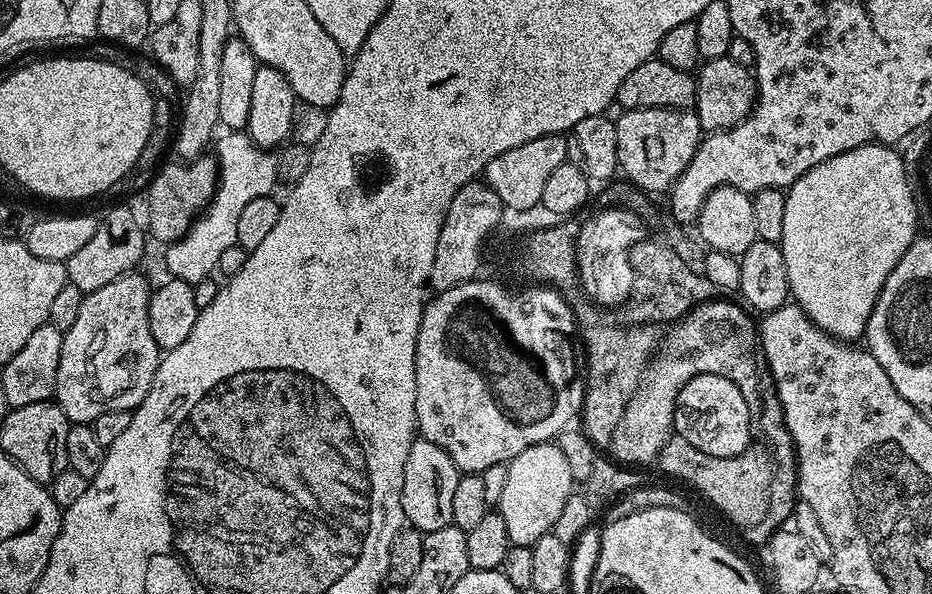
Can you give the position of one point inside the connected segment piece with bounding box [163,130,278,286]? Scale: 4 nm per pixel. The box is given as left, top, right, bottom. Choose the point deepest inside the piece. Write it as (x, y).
(247, 171)

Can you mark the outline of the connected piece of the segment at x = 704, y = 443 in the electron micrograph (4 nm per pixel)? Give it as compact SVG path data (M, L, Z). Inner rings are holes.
M700 373L682 385L674 399L676 413L672 416L672 426L675 435L681 436L690 446L716 458L734 458L736 455L741 455L753 443L754 412L734 382L719 377L718 374Z

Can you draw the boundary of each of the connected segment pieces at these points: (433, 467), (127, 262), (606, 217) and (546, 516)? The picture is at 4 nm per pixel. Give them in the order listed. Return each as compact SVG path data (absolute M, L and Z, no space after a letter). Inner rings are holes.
M423 438L412 441L410 454L406 454L406 470L402 478L402 510L405 521L425 534L442 530L452 523L454 490L458 487L462 473L456 463L434 442Z
M112 208L103 217L99 217L96 229L94 230L94 238L90 238L90 242L86 242L86 246L82 246L82 250L78 250L78 254L74 254L66 262L68 270L68 283L78 286L78 290L82 290L85 294L94 290L102 290L102 286L114 282L114 278L122 278L128 272L137 271L141 266L140 259L144 256L144 236L146 240L146 232L136 221L136 216L128 208Z
M611 207L599 211L592 220L581 223L577 241L575 242L576 270L586 290L585 295L602 306L615 306L624 303L633 286L633 266L631 252L633 246L645 239L645 223L630 208Z
M554 442L535 444L522 450L522 454L508 461L507 466L506 487L502 490L498 511L502 522L506 522L509 541L531 548L542 534L552 531L554 522L558 522L558 514L562 514L562 506L566 506L566 498L574 494L570 466Z

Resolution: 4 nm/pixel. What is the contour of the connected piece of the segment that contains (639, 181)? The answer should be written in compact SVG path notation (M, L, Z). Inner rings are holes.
M632 108L615 117L619 171L649 194L669 191L697 152L703 128L695 111L672 108Z

